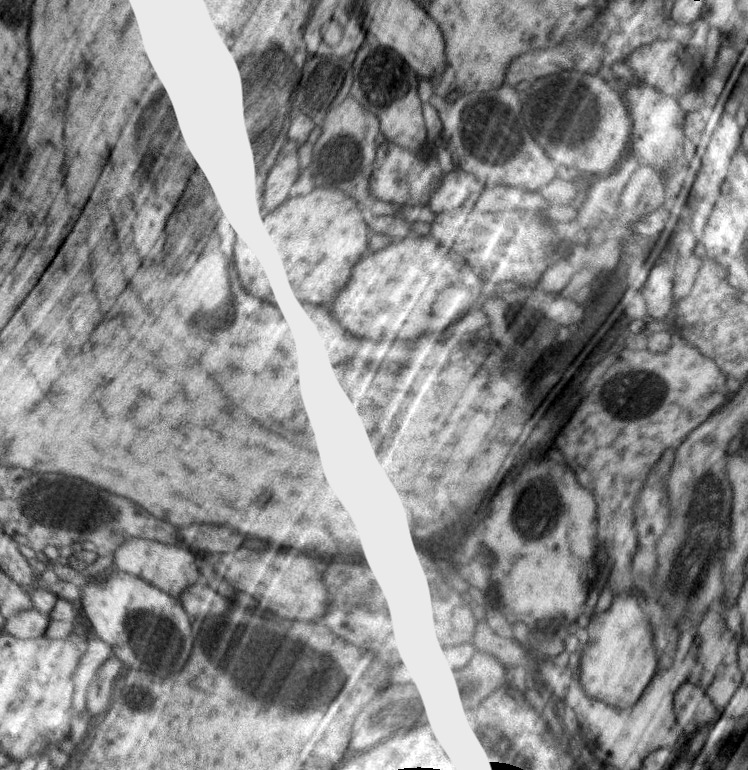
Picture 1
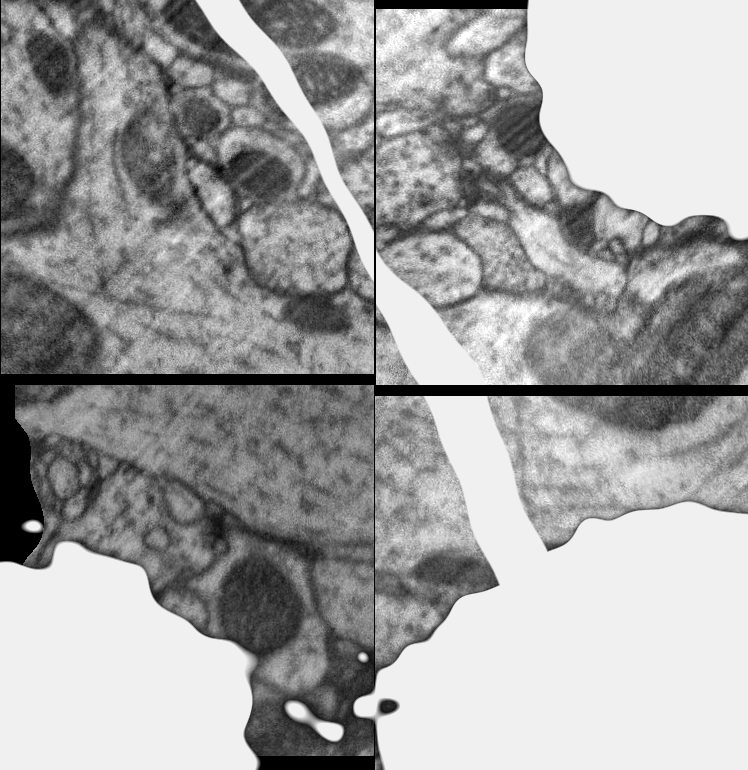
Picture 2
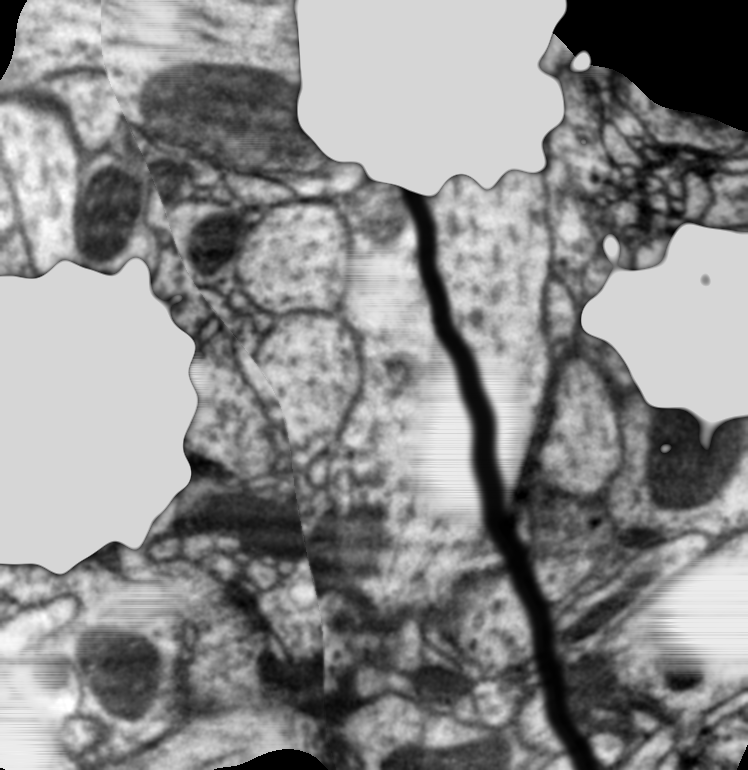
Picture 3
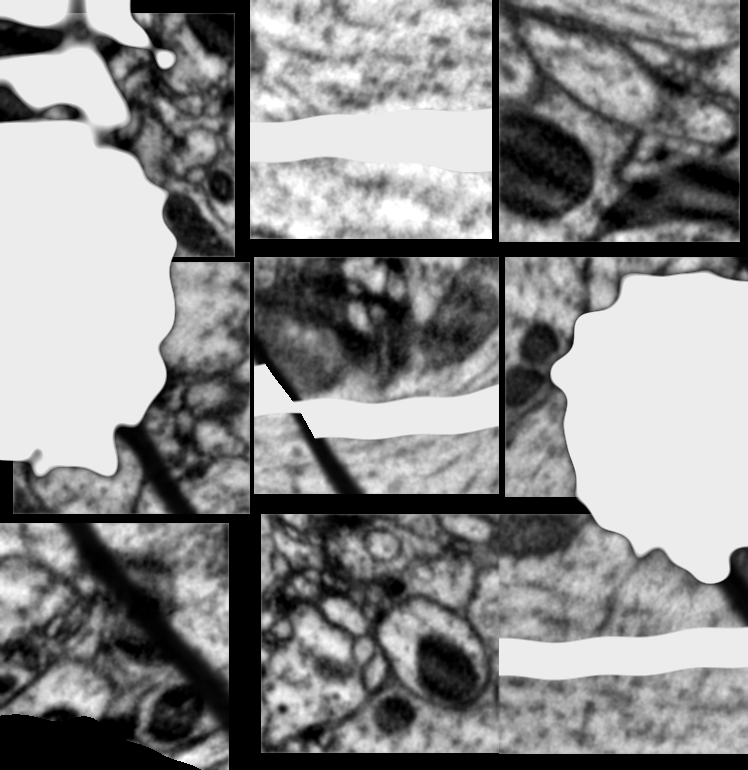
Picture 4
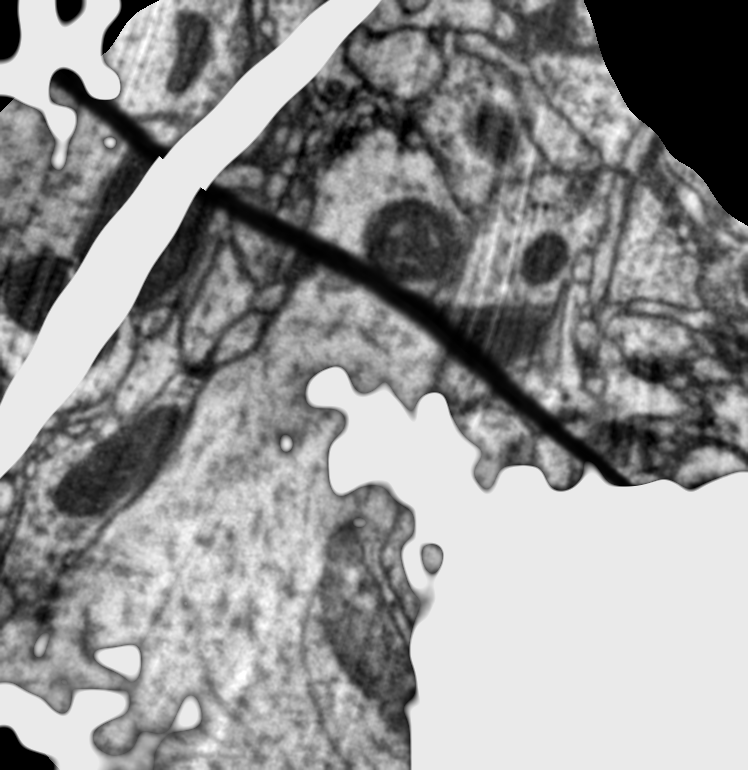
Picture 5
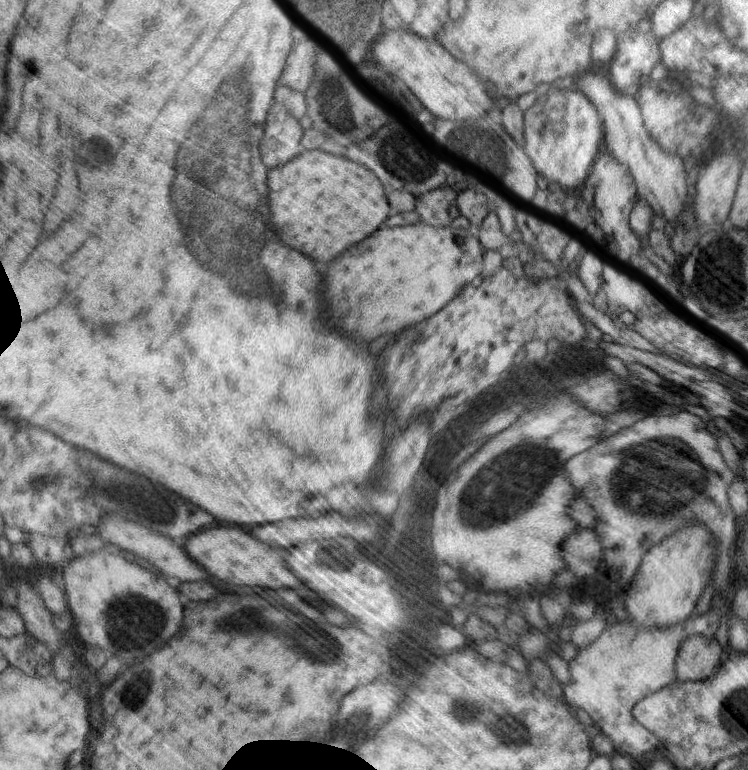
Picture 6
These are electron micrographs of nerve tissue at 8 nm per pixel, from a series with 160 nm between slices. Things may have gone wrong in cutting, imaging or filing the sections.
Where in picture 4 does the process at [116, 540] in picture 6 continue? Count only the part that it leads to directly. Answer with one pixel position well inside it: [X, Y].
[452, 582]

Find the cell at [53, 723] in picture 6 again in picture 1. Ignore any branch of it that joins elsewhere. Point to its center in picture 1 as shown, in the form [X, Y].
[26, 689]

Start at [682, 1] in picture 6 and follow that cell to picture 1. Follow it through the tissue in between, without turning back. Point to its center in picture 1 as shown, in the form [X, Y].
[687, 4]

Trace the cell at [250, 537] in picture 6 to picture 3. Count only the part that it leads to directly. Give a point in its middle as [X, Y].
[581, 451]

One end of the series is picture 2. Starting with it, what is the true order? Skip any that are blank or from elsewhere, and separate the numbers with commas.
2, 4, 3, 1, 5, 6

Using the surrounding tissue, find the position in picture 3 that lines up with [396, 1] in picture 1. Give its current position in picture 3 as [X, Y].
[25, 212]

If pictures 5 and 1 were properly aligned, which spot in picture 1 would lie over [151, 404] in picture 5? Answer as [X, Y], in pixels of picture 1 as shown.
[134, 533]

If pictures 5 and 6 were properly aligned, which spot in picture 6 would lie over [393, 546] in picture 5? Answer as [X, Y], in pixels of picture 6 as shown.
[304, 244]

